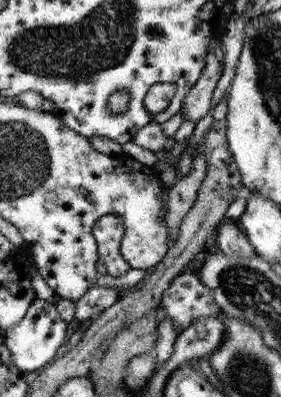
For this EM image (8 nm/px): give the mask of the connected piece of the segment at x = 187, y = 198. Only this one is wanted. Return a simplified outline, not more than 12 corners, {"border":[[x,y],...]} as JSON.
{"border":[[204,148],[187,178],[169,188],[169,246],[208,168]]}

